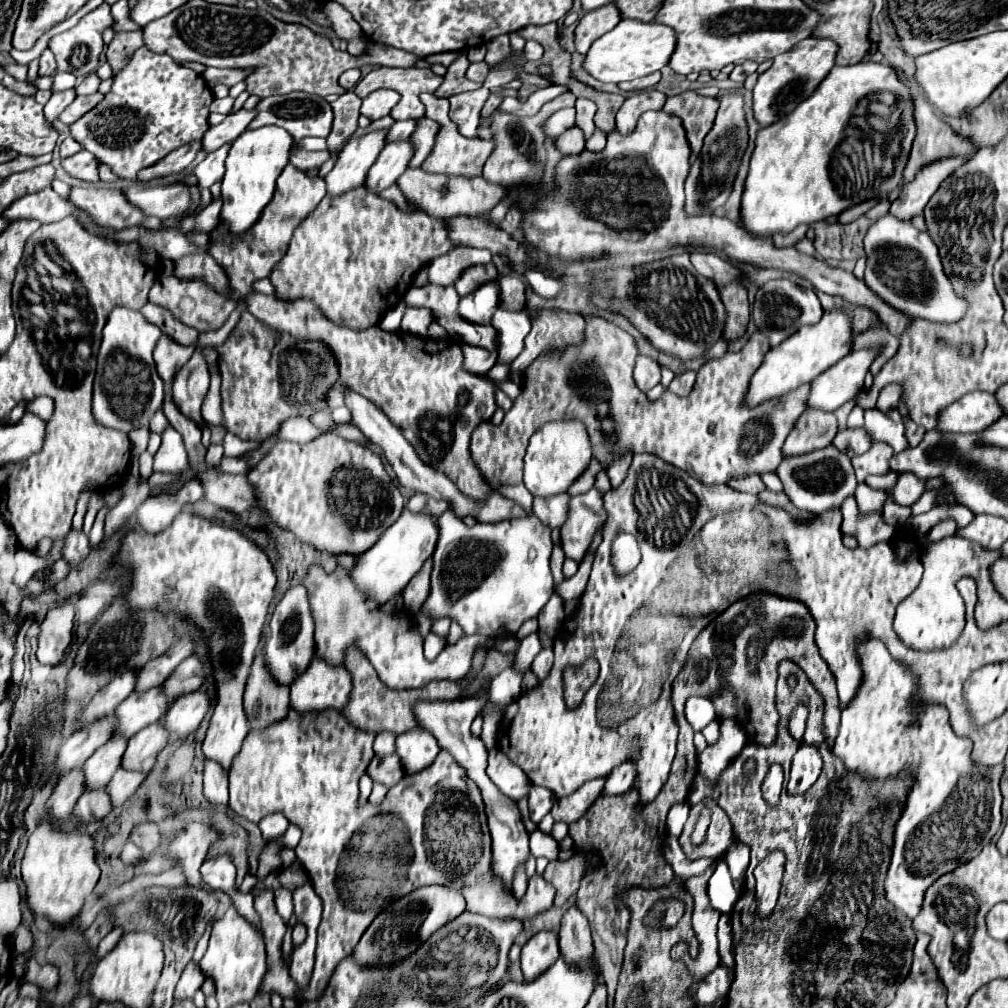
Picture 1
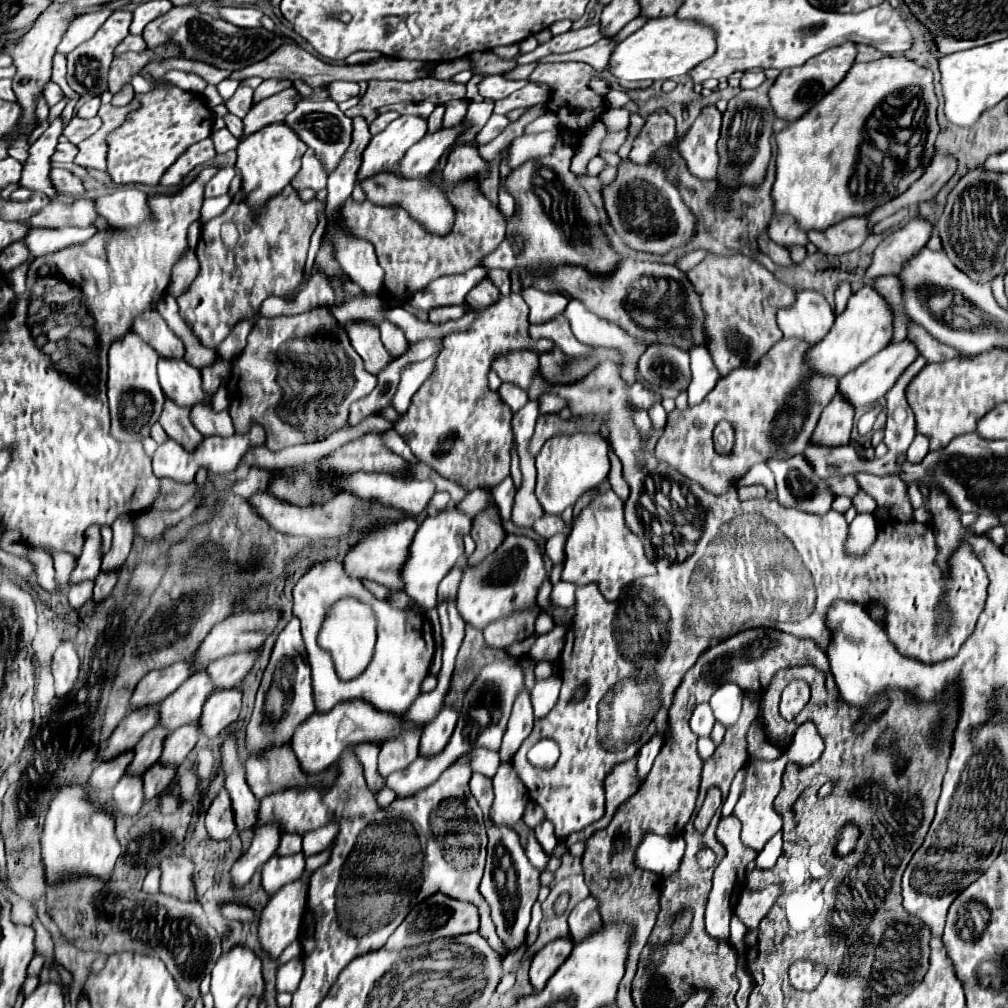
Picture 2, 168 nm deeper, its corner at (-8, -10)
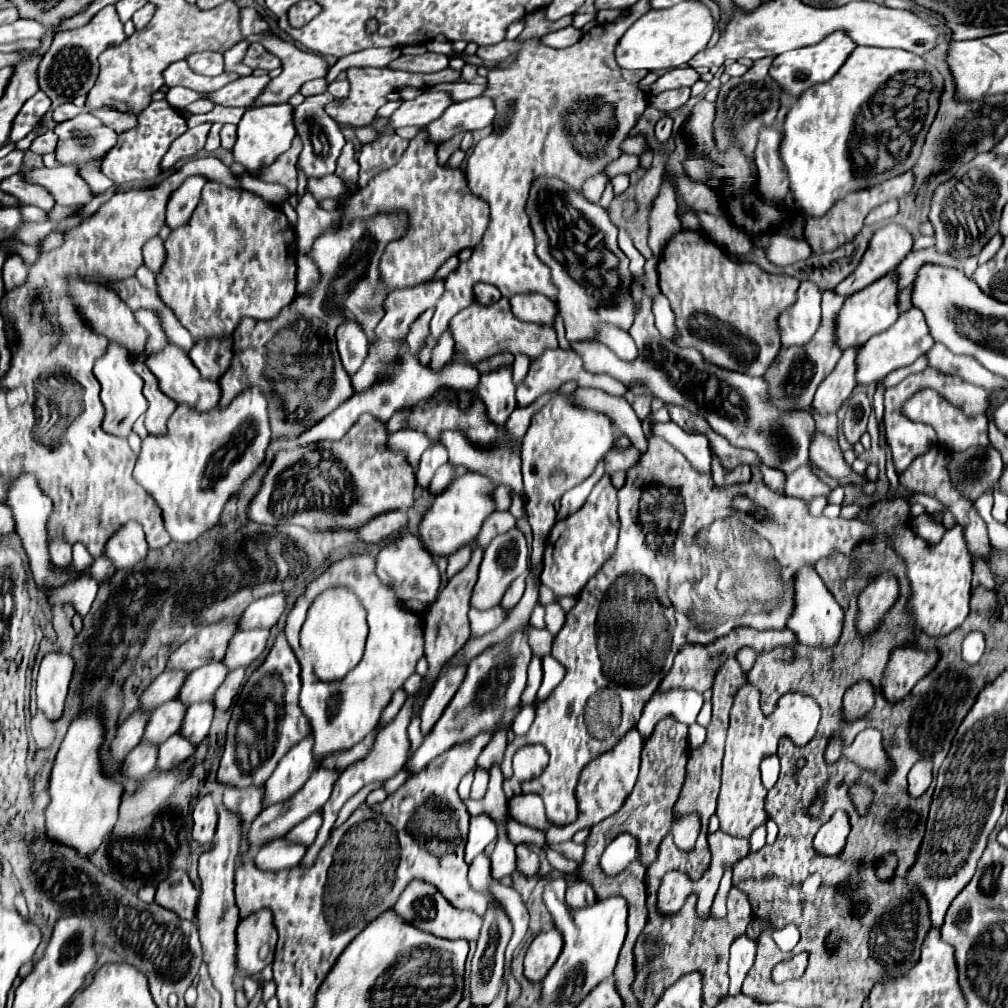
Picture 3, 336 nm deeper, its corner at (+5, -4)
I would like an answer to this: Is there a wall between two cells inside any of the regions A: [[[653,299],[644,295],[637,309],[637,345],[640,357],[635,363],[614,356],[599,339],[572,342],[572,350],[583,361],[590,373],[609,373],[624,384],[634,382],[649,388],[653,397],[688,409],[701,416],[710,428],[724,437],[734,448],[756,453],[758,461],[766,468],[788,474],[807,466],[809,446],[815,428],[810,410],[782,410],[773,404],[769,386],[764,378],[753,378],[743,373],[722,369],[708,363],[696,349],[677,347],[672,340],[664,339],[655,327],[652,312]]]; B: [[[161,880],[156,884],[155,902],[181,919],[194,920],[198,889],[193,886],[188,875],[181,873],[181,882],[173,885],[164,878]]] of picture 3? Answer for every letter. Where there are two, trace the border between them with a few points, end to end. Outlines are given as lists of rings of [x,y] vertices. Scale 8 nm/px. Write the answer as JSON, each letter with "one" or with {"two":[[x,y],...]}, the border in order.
{"A":"one","B":"one"}

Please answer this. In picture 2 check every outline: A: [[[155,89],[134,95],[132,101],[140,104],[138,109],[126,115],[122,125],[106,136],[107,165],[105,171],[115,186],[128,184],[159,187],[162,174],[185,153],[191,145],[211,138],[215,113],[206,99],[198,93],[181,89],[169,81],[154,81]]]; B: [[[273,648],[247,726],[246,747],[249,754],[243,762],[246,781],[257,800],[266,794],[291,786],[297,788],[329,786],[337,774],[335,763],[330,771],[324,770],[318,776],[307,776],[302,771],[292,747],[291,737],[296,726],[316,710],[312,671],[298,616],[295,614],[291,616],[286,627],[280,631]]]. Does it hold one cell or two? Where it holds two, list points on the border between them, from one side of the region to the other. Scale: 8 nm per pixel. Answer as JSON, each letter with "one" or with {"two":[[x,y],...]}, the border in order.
{"A":"one","B":{"two":[[290,740],[287,739],[249,752]]}}

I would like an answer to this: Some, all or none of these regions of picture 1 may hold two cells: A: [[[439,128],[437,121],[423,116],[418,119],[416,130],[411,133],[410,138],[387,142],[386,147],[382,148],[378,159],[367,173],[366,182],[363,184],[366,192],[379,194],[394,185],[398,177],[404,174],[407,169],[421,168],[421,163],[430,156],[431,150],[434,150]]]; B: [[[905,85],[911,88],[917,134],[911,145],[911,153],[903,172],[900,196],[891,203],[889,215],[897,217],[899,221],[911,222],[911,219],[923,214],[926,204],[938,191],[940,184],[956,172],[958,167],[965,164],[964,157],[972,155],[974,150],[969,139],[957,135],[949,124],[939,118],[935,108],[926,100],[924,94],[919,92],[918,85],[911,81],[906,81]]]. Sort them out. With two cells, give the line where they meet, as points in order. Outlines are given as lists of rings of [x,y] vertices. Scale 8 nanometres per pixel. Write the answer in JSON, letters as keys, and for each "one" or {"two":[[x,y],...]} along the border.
{"A":{"two":[[410,138],[413,143],[414,152],[409,160],[409,167]]},"B":{"two":[[963,157],[956,155],[935,160],[920,168],[911,181],[902,184]]}}

